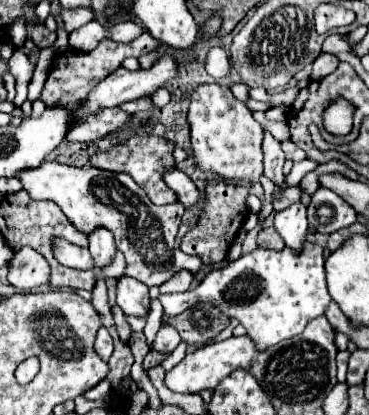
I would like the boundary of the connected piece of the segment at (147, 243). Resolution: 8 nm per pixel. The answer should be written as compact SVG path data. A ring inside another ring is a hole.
M44 162L40 168L24 170L18 176L24 184L24 190L34 200L56 202L66 214L66 218L70 218L70 222L74 222L74 226L86 236L96 228L110 230L114 234L118 250L126 256L124 276L132 276L152 288L162 286L180 270L190 270L192 274L196 274L202 268L202 260L198 256L186 256L186 260L176 260L174 254L174 238L180 226L180 218L184 214L184 206L180 202L174 202L170 206L154 206L144 194L144 190L136 186L136 182L128 174L114 174L92 166L72 168L58 162ZM152 224L154 230L142 228ZM162 238L168 240L162 242ZM196 260L200 260L200 266L196 264Z

